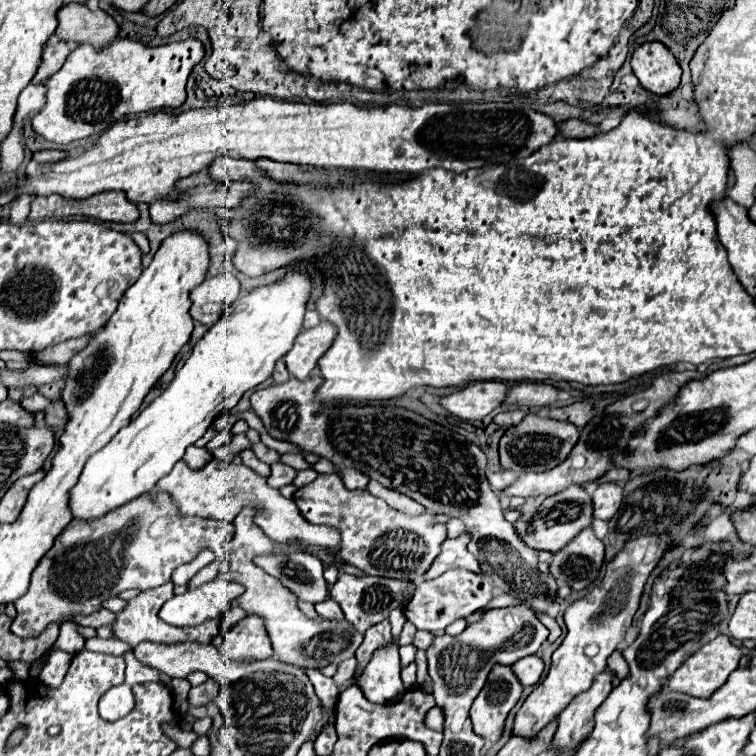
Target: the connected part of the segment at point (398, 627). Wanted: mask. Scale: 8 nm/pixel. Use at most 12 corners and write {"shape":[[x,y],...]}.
{"shape":[[392,610],[392,635],[398,639],[407,621],[403,610]]}

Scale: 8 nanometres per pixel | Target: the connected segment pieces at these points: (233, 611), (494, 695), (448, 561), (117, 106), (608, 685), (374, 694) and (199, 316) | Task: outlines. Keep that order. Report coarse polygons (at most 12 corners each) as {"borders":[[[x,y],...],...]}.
{"borders":[[[232,605],[222,621],[232,627],[245,616],[238,605]],[[496,665],[470,709],[474,733],[502,737],[522,687]],[[460,535],[442,543],[442,553],[424,575],[426,581],[460,567],[482,573],[466,549],[470,537]],[[198,39],[78,45],[32,129],[52,143],[178,109]],[[612,669],[558,717],[552,747],[574,749],[592,733],[594,713],[612,691]],[[394,637],[376,649],[354,683],[372,703],[406,693]],[[234,275],[206,277],[192,289],[190,315],[214,325],[238,299]]]}

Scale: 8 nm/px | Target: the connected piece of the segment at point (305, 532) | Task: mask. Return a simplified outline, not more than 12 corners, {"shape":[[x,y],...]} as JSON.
{"shape":[[184,461],[156,483],[178,515],[232,523],[244,505],[264,535],[324,565],[344,563],[340,533],[304,521],[242,463]]}

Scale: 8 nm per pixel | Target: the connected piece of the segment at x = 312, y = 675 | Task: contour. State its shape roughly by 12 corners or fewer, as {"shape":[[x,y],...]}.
{"shape":[[308,669],[308,679],[324,707],[334,707],[338,685],[318,669]]}

